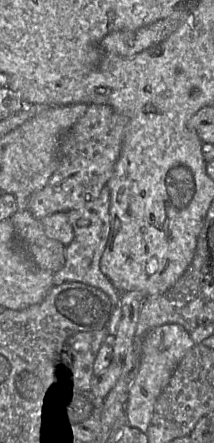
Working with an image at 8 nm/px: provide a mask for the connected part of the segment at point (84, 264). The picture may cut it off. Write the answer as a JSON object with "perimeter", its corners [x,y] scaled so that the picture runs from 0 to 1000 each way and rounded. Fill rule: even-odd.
{"perimeter":[[[491,418],[458,445],[411,454],[369,472],[313,479],[322,501],[346,519],[346,537],[304,562],[304,596],[290,607],[248,623],[252,643],[280,643],[304,637],[379,637],[449,648],[495,661],[533,695],[556,688],[565,664],[528,639],[481,619],[467,607],[467,589],[500,553],[514,521],[514,431]]]}

